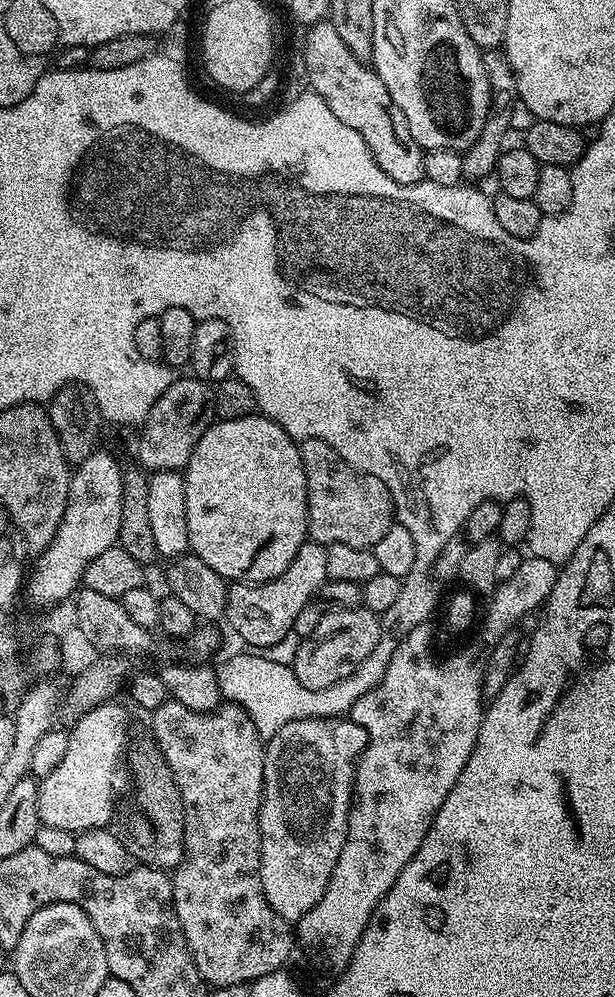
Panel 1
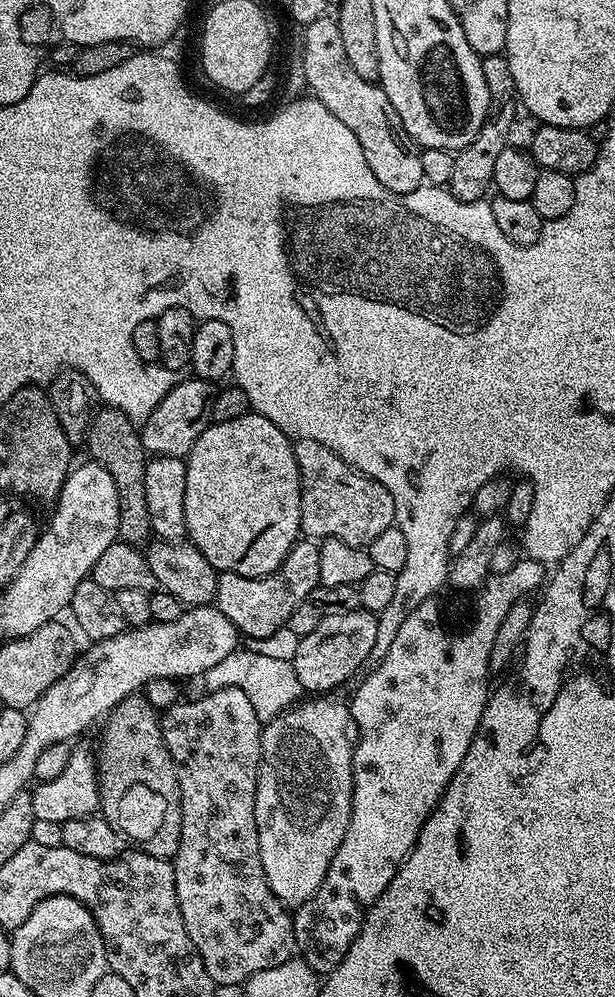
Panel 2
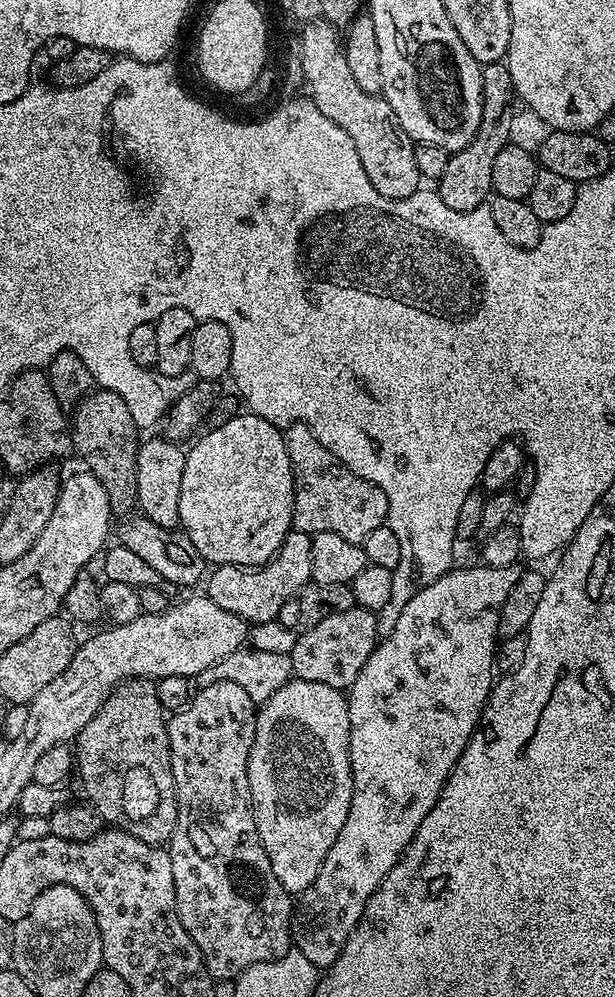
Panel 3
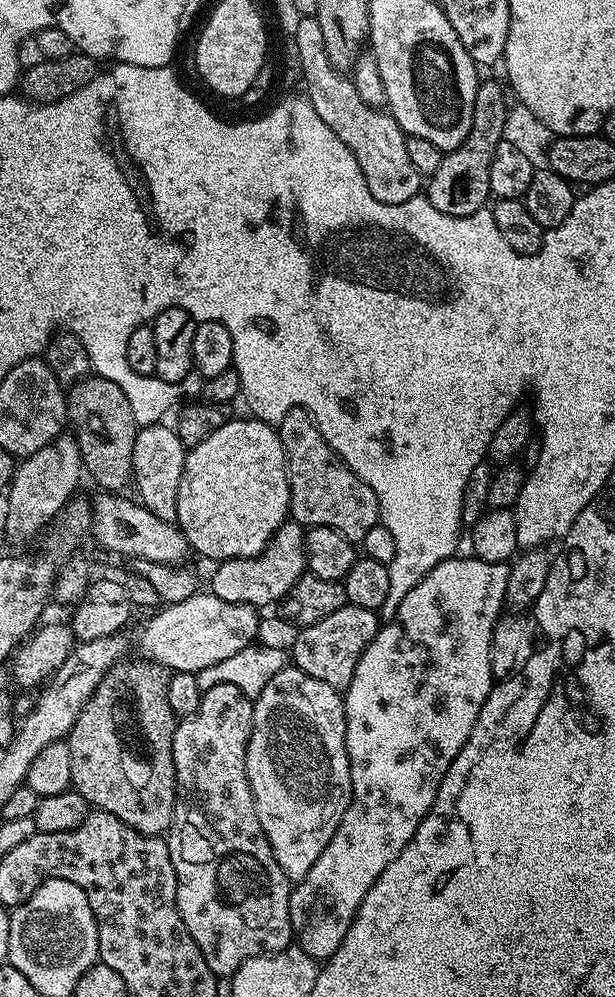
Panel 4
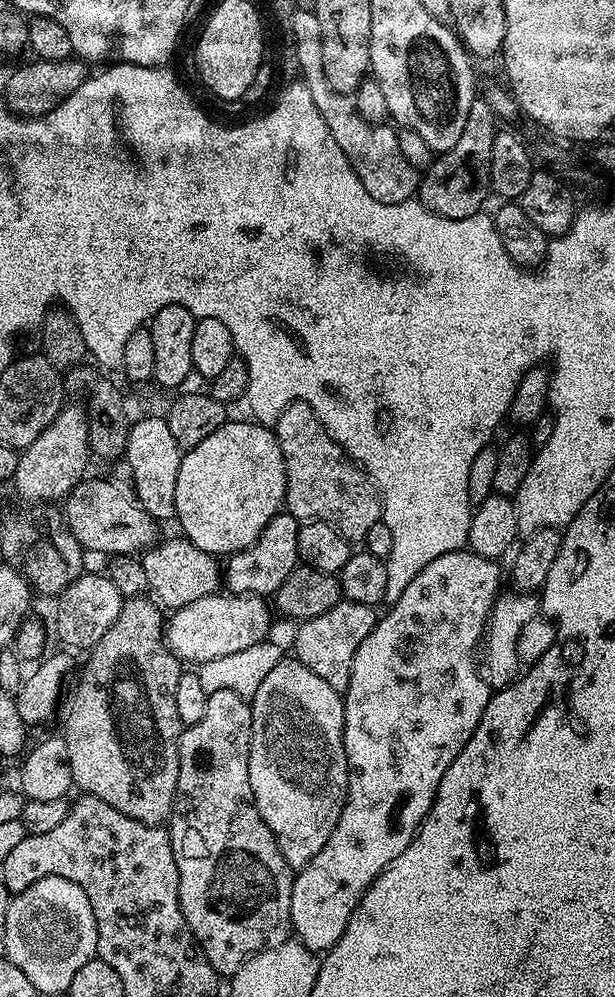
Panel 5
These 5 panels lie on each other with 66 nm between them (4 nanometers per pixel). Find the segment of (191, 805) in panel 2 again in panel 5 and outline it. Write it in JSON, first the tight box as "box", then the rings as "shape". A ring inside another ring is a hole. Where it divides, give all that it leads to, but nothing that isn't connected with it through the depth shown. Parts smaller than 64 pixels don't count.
{"box":[170,690,294,978],"shape":[[[234,690],[209,692],[206,715],[180,733],[179,795],[172,803],[170,817],[174,862],[180,875],[180,909],[210,966],[224,978],[231,978],[254,954],[289,939],[292,932],[290,894],[294,869],[282,858],[270,826],[262,822],[262,814],[258,814],[252,800],[248,769],[251,737],[251,703]]]}

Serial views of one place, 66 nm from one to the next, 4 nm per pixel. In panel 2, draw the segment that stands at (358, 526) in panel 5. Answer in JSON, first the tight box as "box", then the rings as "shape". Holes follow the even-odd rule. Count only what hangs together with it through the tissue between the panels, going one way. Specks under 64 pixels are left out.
{"box":[292,438,395,548],"shape":[[[299,438],[292,449],[300,475],[300,531],[305,537],[317,542],[338,538],[346,546],[367,548],[382,530],[395,525],[394,498],[382,482],[363,476],[314,438]]]}

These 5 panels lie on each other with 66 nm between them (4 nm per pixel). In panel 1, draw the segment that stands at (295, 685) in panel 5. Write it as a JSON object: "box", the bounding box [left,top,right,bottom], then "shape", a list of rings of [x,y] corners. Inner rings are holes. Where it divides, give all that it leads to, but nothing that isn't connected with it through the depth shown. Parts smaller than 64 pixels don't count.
{"box":[260,718,368,922],"shape":[[[302,718],[286,722],[286,726],[278,730],[278,734],[267,737],[264,746],[264,801],[260,804],[260,881],[266,894],[266,902],[270,902],[272,909],[283,920],[289,922],[301,920],[322,898],[326,882],[330,882],[330,874],[334,874],[334,866],[338,866],[338,854],[342,854],[342,846],[346,846],[348,837],[348,817],[354,807],[356,761],[359,760],[367,744],[368,735],[351,718]]]}

